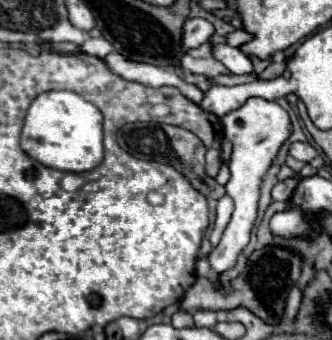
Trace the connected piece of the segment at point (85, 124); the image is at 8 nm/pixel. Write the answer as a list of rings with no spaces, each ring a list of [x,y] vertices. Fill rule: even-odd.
[[[73,91],[41,93],[27,109],[21,149],[53,169],[71,173],[89,171],[103,161],[103,115],[93,103]]]

